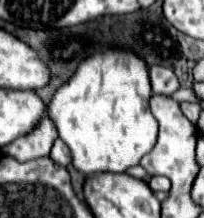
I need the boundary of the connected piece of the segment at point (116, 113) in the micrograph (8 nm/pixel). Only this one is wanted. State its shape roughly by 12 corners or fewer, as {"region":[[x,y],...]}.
{"region":[[94,52],[48,104],[84,176],[158,136],[146,62]]}

